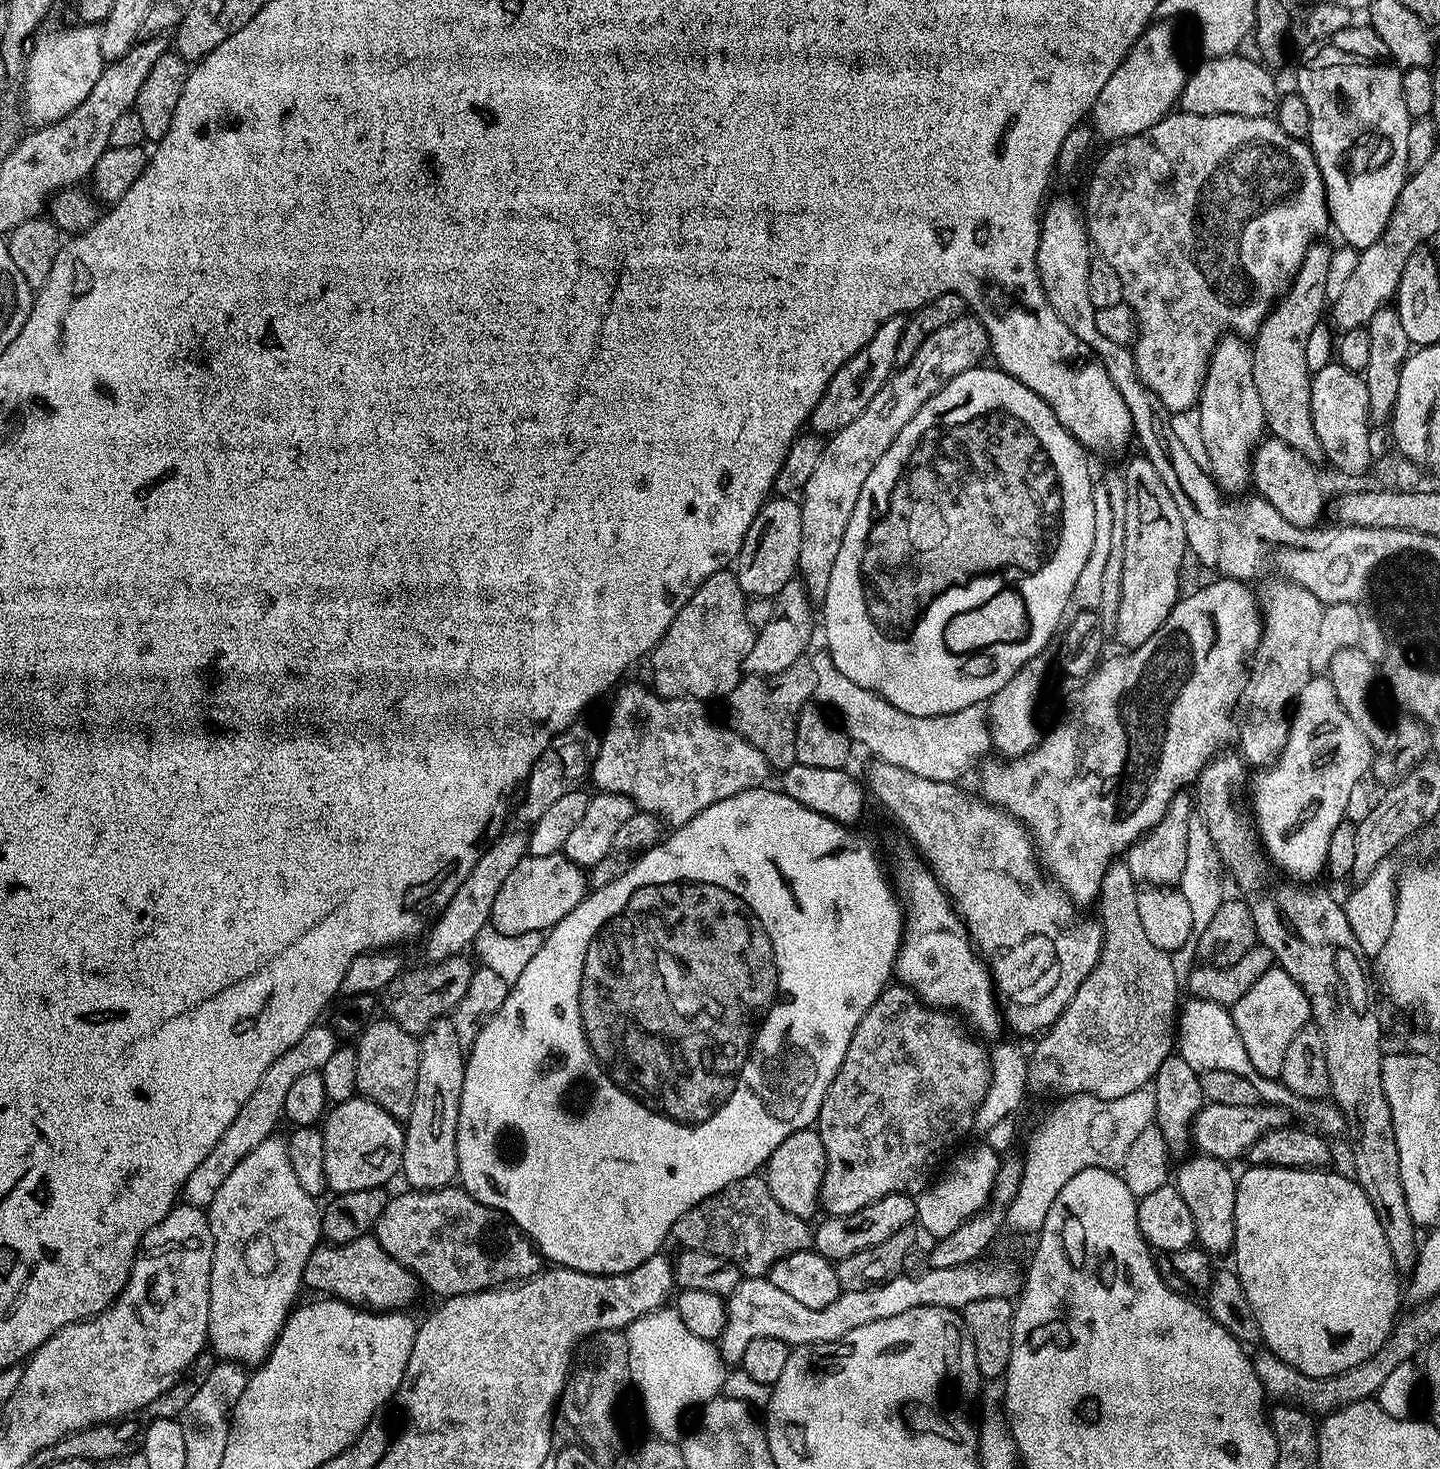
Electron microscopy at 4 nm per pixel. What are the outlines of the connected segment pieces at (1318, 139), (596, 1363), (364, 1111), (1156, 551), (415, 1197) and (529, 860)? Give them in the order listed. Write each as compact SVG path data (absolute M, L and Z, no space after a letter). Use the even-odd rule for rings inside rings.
M1349 26L1335 32L1330 38L1330 42L1321 43L1319 46L1308 46L1304 52L1304 57L1300 60L1300 69L1296 72L1295 91L1299 92L1300 97L1306 102L1306 110L1310 110L1310 134L1307 143L1310 145L1314 158L1318 162L1318 168L1324 179L1324 193L1328 198L1328 213L1330 215L1330 224L1333 229L1340 231L1340 236L1345 245L1349 248L1363 250L1369 248L1386 230L1386 226L1392 217L1394 206L1402 194L1404 184L1407 183L1410 169L1408 167L1408 145L1410 126L1414 117L1406 110L1406 102L1402 98L1402 72L1399 67L1390 59L1386 50L1386 42L1378 38L1378 34L1370 26L1356 28Z
M623 1331L594 1332L591 1336L580 1341L570 1369L570 1379L565 1387L563 1396L558 1405L559 1415L564 1415L564 1420L577 1432L579 1443L584 1446L592 1444L605 1444L612 1448L620 1440L620 1428L616 1425L616 1403L624 1396L624 1391L629 1391L632 1382L630 1374L630 1346L628 1337Z
M357 1094L351 1100L335 1105L323 1117L322 1131L324 1177L333 1193L384 1188L387 1180L395 1176L397 1179L404 1153L404 1129L401 1121L386 1114L386 1110L373 1100L366 1100Z
M1143 454L1136 457L1122 468L1126 482L1126 550L1124 551L1122 568L1122 598L1118 606L1116 631L1114 639L1121 644L1121 649L1131 650L1142 646L1154 634L1158 634L1158 626L1166 622L1170 610L1180 599L1180 570L1184 564L1188 543L1186 530L1182 530L1182 514L1178 514L1178 502L1174 502L1174 494L1162 482L1162 474L1154 470L1154 462L1150 462Z
M460 1186L435 1188L429 1192L404 1190L401 1196L393 1195L386 1210L382 1210L382 1218L378 1218L374 1235L386 1254L393 1256L422 1282L423 1287L425 1284L440 1298L484 1292L488 1288L530 1280L542 1268L542 1257L532 1239L517 1224L506 1222L504 1213L478 1202Z
M555 852L545 856L526 855L510 875L506 882L502 882L502 890L494 897L492 907L491 927L496 928L502 934L530 934L531 932L547 933L574 906L584 901L584 897L590 888L590 880L585 869L567 856Z

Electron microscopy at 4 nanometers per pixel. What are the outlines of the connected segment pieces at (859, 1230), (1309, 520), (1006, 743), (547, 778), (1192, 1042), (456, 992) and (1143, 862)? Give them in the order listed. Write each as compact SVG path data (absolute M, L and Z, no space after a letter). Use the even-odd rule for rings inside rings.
M895 1192L878 1198L873 1204L862 1206L862 1210L849 1216L828 1216L820 1225L817 1223L814 1228L814 1250L833 1262L850 1258L850 1254L858 1250L886 1242L886 1238L890 1238L890 1234L898 1234L898 1230L913 1227L916 1219L915 1199L903 1192Z
M1275 438L1261 439L1252 453L1251 483L1255 491L1286 518L1299 528L1311 528L1321 523L1320 515L1326 512L1324 488L1320 485L1320 476L1316 473L1313 461L1289 444Z
M1039 655L1026 662L1018 674L1014 674L1014 678L1010 678L1010 682L1006 682L1006 686L1002 686L1002 690L998 690L987 701L992 743L995 751L1000 751L997 753L1001 757L1022 756L1031 752L1040 742L1042 728L1036 725L1036 707L1040 704L1040 695L1044 692L1044 675L1048 672L1048 664L1044 659L1043 655Z
M582 720L576 721L565 732L561 732L552 739L550 746L539 755L525 780L524 798L517 810L515 807L514 816L516 812L517 818L525 824L524 826L531 826L538 818L542 818L545 808L552 802L562 798L564 794L577 791L583 785L582 780L586 780L591 771L598 748L599 735L594 734Z
M1189 997L1185 1002L1178 1012L1176 1039L1176 1048L1183 1061L1198 1073L1229 1070L1254 1078L1256 1071L1234 1025L1231 1011L1225 1005L1196 997Z
M464 954L451 956L448 960L425 963L425 968L409 967L401 972L379 993L378 1004L383 1015L410 1035L423 1036L435 1020L445 1019L455 1012L458 1002L462 1002L462 994L466 994L474 971L473 961L466 957Z
M1178 790L1166 806L1166 814L1149 832L1129 846L1126 863L1130 874L1140 886L1176 886L1182 878L1182 870L1186 870L1186 849L1190 818L1194 814L1194 796L1191 791Z

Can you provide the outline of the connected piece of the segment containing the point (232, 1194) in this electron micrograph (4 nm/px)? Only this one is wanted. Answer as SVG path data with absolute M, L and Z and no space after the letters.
M273 1134L268 1137L266 1142L262 1142L262 1146L254 1146L254 1150L250 1150L250 1154L246 1154L246 1158L242 1158L242 1162L238 1162L238 1166L234 1166L234 1170L230 1170L230 1174L226 1174L226 1182L222 1182L222 1186L218 1186L218 1194L214 1194L214 1202L209 1204L206 1209L208 1221L210 1222L210 1234L214 1238L214 1258L210 1266L208 1344L211 1351L221 1361L241 1366L249 1366L248 1364L259 1366L270 1354L270 1350L274 1346L274 1342L278 1338L282 1326L288 1320L294 1305L297 1303L297 1301L295 1302L296 1295L302 1292L306 1258L310 1258L310 1254L318 1247L322 1240L320 1235L321 1209L318 1207L317 1197L312 1196L306 1190L302 1190L302 1182L298 1182L298 1178L292 1169L290 1158L288 1157L287 1143L283 1139L280 1141L278 1137L279 1135Z

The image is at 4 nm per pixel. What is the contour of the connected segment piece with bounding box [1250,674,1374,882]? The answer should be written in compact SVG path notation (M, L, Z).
M1324 674L1313 675L1295 701L1286 746L1271 766L1261 767L1257 771L1260 773L1257 776L1255 773L1250 780L1250 812L1256 830L1260 833L1263 851L1275 867L1277 864L1288 875L1285 877L1296 882L1312 882L1319 872L1325 871L1330 834L1334 834L1334 826L1338 826L1338 822L1345 820L1347 812L1344 811L1352 800L1352 791L1364 775L1369 775L1373 755L1374 747L1343 708L1329 677Z

